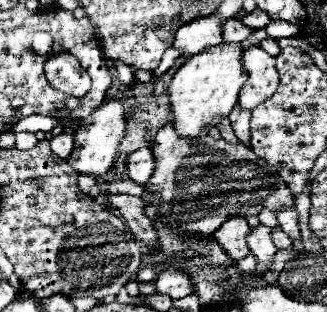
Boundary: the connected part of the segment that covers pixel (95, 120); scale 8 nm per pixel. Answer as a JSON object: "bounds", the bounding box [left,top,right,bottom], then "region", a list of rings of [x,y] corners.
{"bounds":[68,101,126,179],"region":[[[104,101],[90,117],[86,117],[80,125],[80,129],[74,133],[76,145],[72,155],[68,157],[70,167],[76,173],[82,175],[92,175],[94,179],[102,179],[114,165],[116,159],[116,149],[120,141],[124,139],[126,131],[126,117],[124,117],[124,107],[120,101]]]}

